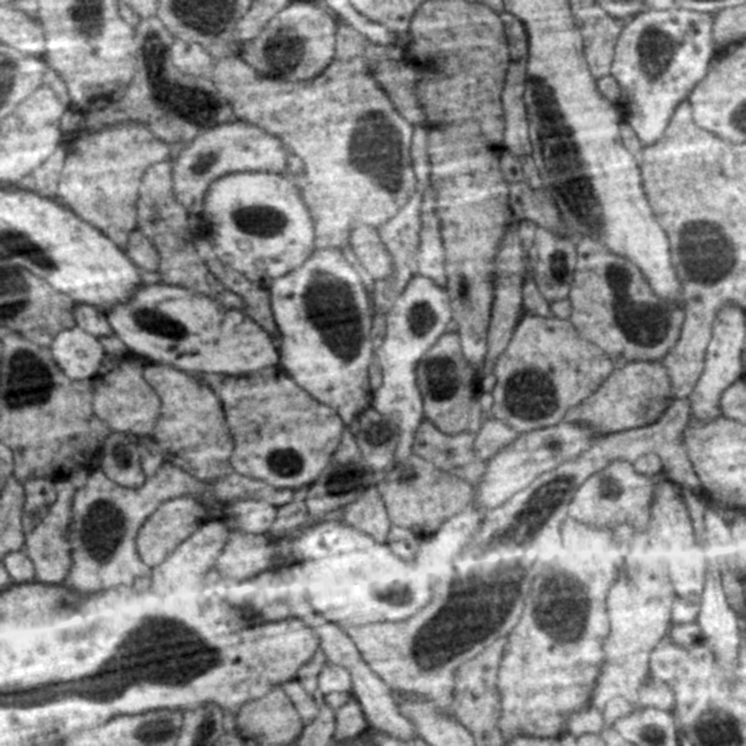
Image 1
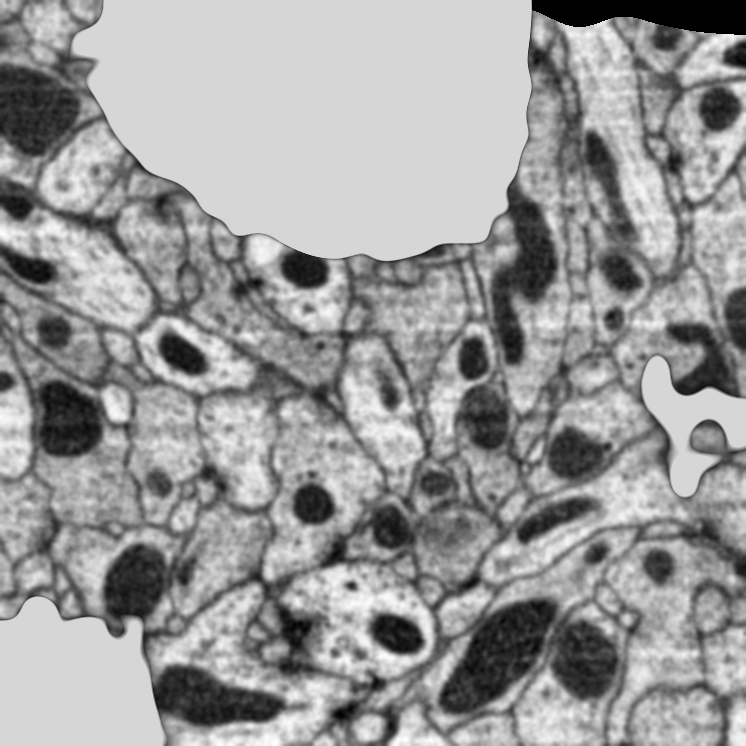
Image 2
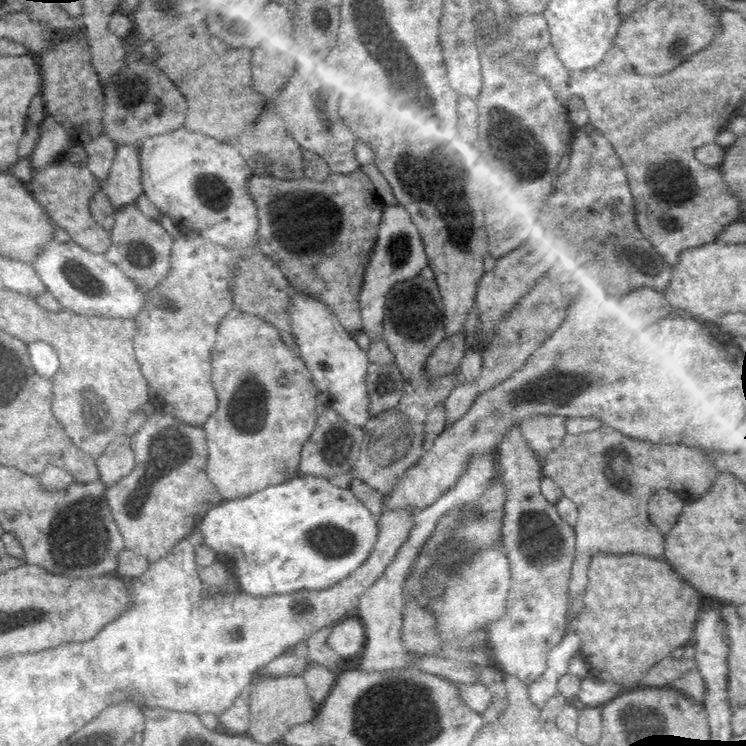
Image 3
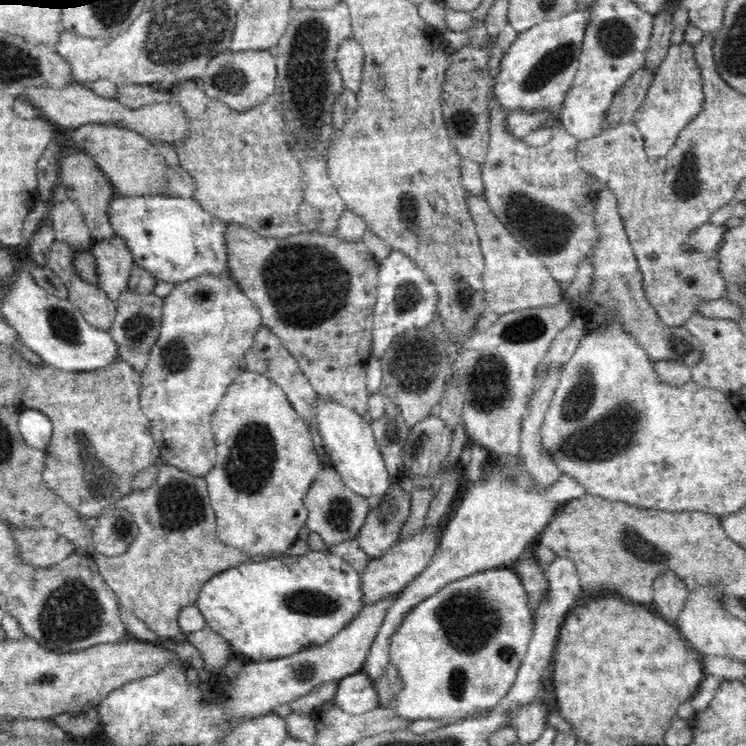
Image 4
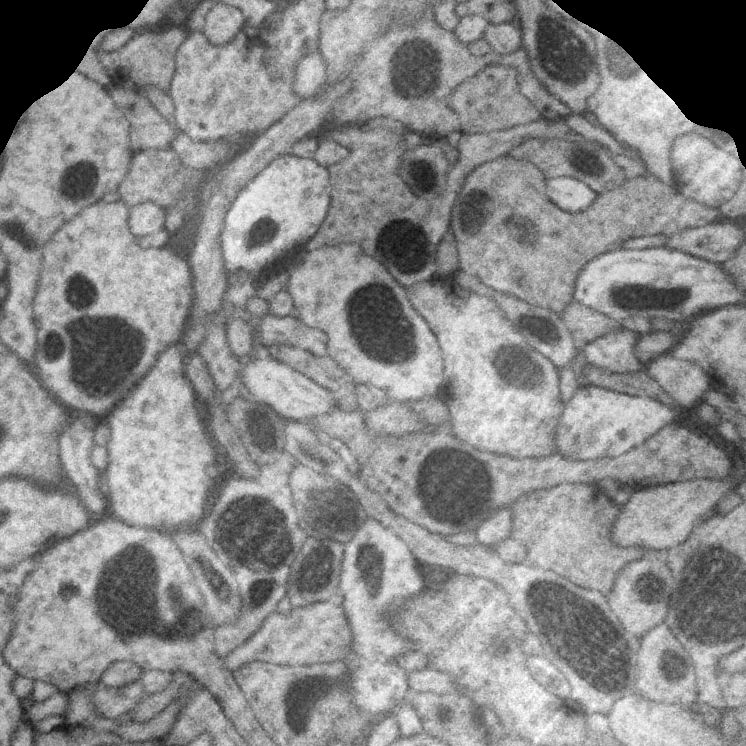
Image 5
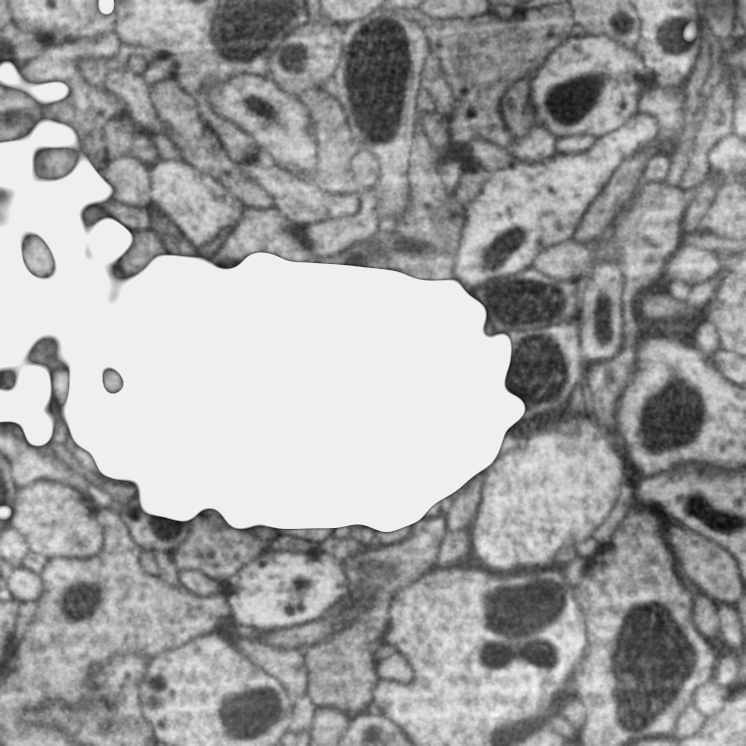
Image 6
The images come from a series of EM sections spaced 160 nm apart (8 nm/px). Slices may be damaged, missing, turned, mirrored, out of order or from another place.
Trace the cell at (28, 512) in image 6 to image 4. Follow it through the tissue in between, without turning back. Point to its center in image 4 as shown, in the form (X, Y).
(42, 548)

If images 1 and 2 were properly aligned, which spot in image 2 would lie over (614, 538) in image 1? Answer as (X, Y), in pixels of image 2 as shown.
(649, 595)

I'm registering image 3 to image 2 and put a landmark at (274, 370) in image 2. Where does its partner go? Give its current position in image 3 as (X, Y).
(197, 295)

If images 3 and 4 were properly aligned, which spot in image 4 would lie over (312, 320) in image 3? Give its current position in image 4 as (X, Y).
(309, 382)

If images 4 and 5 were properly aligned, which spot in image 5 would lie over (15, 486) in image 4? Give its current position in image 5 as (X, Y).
(545, 143)

